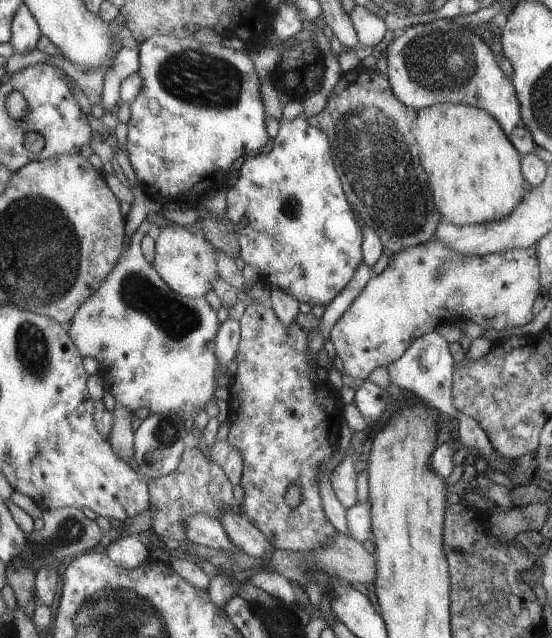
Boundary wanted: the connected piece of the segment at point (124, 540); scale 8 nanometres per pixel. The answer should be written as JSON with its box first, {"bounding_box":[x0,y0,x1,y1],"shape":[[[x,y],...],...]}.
{"bounding_box":[103,536,150,570],"shape":[[[122,536],[109,543],[103,552],[116,564],[116,567],[129,570],[145,563],[146,559],[150,557],[148,549],[135,537]]]}

